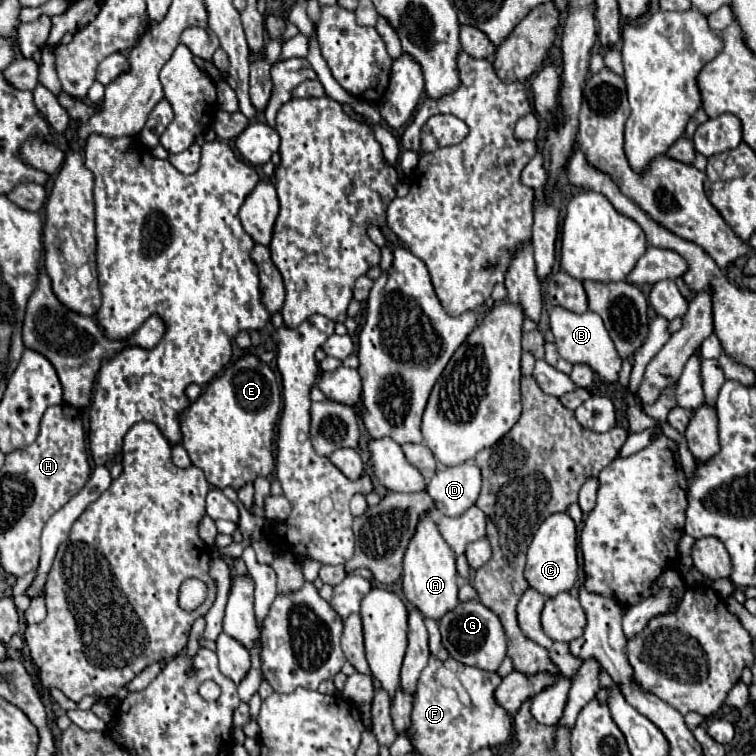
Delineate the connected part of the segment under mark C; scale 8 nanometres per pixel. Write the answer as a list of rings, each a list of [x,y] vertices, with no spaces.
[[[568,513],[550,515],[536,531],[528,553],[524,577],[532,589],[544,597],[556,597],[562,591],[570,591],[578,579],[578,557],[576,557],[576,525]]]

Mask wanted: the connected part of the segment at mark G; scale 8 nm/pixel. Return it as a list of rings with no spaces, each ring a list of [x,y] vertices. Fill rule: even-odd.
[[[478,599],[458,603],[450,613],[446,613],[446,617],[442,617],[442,621],[438,621],[438,625],[442,633],[442,645],[452,659],[490,673],[498,671],[502,659],[506,657],[506,635],[500,619]]]

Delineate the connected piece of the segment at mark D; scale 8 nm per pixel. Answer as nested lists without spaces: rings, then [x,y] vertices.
[[[468,461],[436,473],[428,485],[438,515],[458,517],[470,509],[480,495],[480,469]]]

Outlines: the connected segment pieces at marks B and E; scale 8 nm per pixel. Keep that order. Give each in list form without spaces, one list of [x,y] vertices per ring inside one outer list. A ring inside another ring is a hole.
[[[554,307],[550,311],[550,329],[554,333],[554,343],[556,343],[558,353],[560,353],[562,359],[566,359],[572,365],[586,363],[596,373],[598,381],[604,383],[604,385],[616,383],[622,359],[620,357],[616,359],[614,341],[612,341],[610,333],[606,331],[606,327],[602,323],[602,317],[598,317],[598,313],[586,311],[586,313],[578,315],[578,313],[572,313],[564,307]]]
[[[254,355],[228,365],[206,391],[182,415],[182,445],[192,465],[204,471],[210,485],[240,489],[256,477],[268,477],[274,469],[272,437],[280,411],[280,387],[276,373]]]

